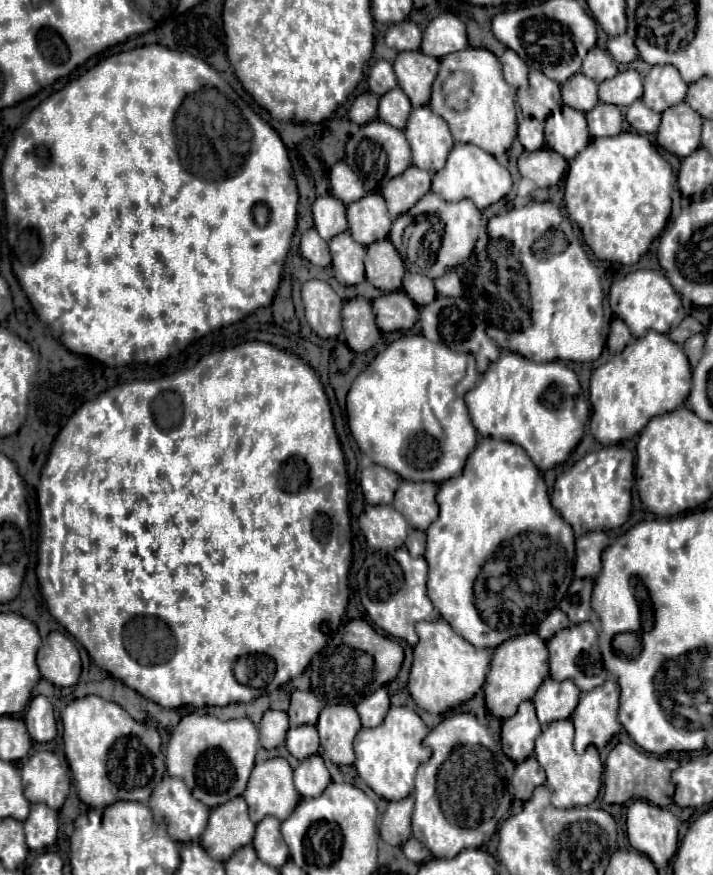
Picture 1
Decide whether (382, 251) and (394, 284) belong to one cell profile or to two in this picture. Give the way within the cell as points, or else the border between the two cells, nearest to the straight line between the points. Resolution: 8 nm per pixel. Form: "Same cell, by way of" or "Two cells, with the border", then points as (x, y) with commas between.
Same cell, by way of (385, 270)

